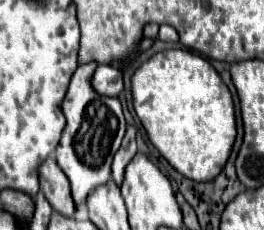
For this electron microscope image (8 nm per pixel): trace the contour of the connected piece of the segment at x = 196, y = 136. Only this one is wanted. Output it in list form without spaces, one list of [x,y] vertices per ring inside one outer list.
[[[184,48],[154,54],[132,74],[132,104],[148,140],[174,170],[196,182],[220,174],[236,138],[236,118],[232,94],[206,58]]]

